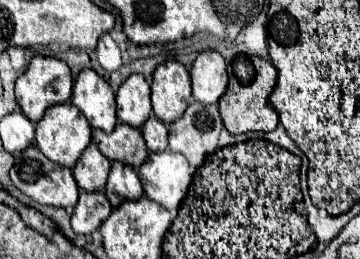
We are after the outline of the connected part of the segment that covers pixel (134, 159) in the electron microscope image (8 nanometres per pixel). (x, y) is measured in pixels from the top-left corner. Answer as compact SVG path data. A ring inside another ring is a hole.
M120 123L112 133L94 129L92 141L110 161L128 163L134 169L138 169L140 163L144 163L144 159L148 157L148 149L146 149L142 131L136 127L128 127L124 123Z

